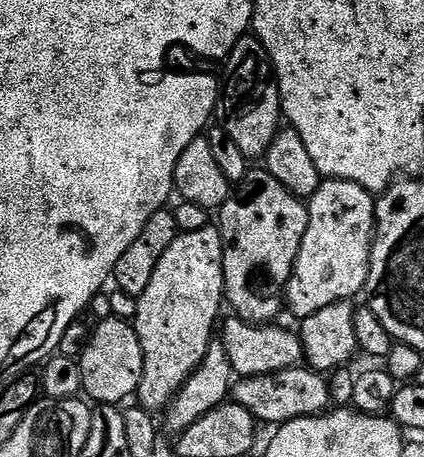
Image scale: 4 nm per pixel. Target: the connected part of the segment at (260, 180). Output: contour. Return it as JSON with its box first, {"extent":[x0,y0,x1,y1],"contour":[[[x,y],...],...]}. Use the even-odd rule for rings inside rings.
{"extent":[218,171,308,323],"contour":[[[266,171],[249,172],[239,182],[238,192],[229,197],[223,209],[219,210],[218,228],[224,244],[224,296],[227,304],[232,304],[231,312],[244,321],[253,323],[272,323],[282,309],[282,294],[285,292],[288,278],[300,250],[300,240],[308,226],[308,207],[301,198],[294,196],[274,175]]]}

